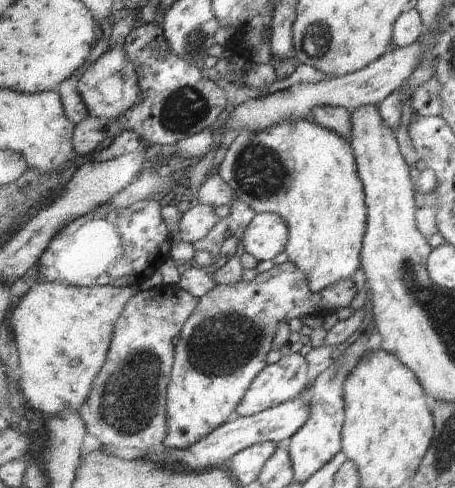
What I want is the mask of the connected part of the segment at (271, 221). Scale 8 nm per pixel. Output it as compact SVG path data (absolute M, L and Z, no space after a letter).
M258 212L241 240L245 252L258 262L264 262L274 260L278 254L287 252L289 236L289 226L279 214Z

